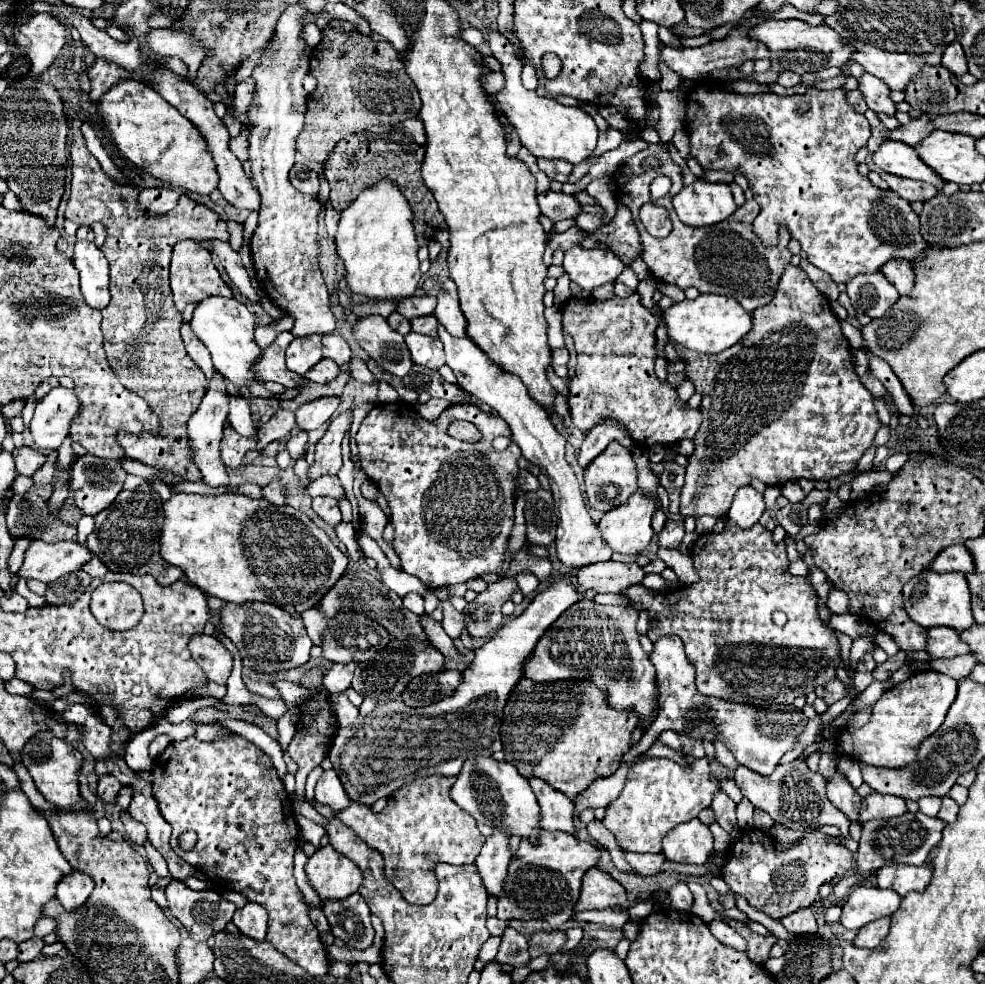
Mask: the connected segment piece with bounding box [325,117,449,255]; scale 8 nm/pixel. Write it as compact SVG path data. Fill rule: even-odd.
M419 117L407 119L401 125L377 125L367 129L367 133L361 133L359 137L345 137L325 163L325 177L331 185L331 207L339 213L345 211L359 197L363 189L387 177L397 183L399 191L411 203L415 233L439 241L443 253L447 255L449 251L447 223L443 221L443 215L439 213L435 199L431 197L431 191L423 185L421 179L423 153L425 153L425 129Z

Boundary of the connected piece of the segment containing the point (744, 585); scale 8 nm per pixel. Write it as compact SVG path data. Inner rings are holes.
M727 521L721 533L705 533L693 545L691 559L699 573L699 583L669 593L651 593L643 585L631 585L631 589L623 593L631 599L635 609L649 609L651 619L657 619L649 631L651 641L657 641L665 633L681 637L687 659L697 671L695 681L699 693L743 705L789 705L797 697L809 695L815 687L827 685L835 679L841 661L839 639L835 637L835 631L821 621L817 613L817 593L807 577L795 577L789 573L785 543L787 537L781 543L775 543L771 531L759 523L751 529L739 529L733 521ZM777 611L787 617L783 625L777 625L773 619Z

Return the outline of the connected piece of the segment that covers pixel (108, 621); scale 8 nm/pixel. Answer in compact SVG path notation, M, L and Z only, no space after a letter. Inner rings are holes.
M103 583L93 591L91 613L103 627L124 631L143 617L141 595L125 583Z

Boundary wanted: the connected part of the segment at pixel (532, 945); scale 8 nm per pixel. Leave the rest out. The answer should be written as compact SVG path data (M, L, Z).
M563 931L533 933L529 939L529 953L531 953L531 957L553 955L553 953L559 953L565 943L567 943L567 935Z

